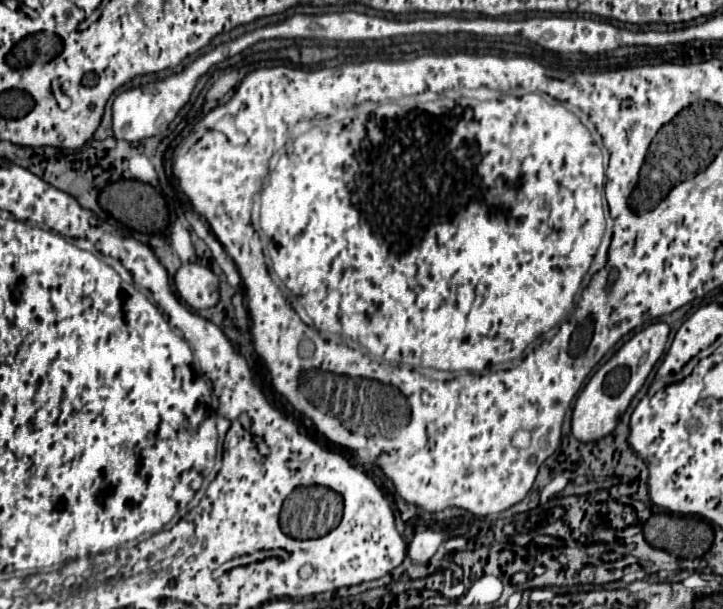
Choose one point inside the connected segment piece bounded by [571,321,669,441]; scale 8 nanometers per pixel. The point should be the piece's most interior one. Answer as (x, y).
(604, 399)

